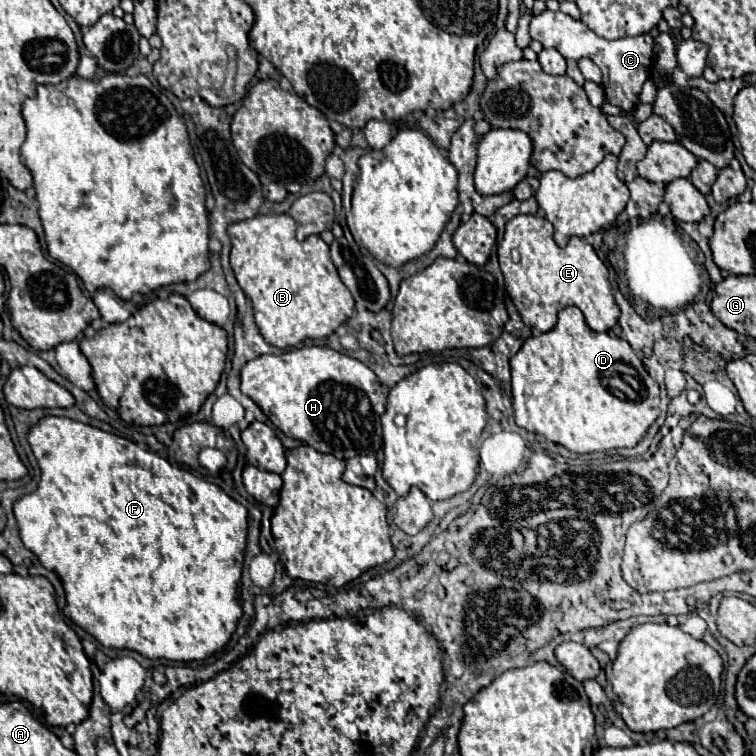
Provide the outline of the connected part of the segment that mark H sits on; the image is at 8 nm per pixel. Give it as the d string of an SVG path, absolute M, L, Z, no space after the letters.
M304 346L284 356L264 354L240 372L242 392L252 398L268 420L286 436L310 444L318 452L336 458L376 454L382 448L380 414L386 410L386 394L376 374L360 360L332 348Z

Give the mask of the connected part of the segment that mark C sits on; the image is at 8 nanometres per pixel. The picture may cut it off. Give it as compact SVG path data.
M546 10L540 16L532 16L530 36L542 42L544 48L556 48L564 58L570 58L570 60L590 58L602 70L602 88L606 94L606 102L622 108L624 112L630 112L636 108L642 84L652 72L654 40L650 34L642 34L634 38L620 38L620 40L606 40L606 38L596 36L580 20L574 20L562 12Z

